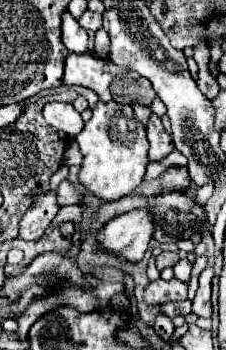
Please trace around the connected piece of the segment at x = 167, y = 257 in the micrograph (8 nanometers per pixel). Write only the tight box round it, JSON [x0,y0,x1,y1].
[156,251,179,271]

